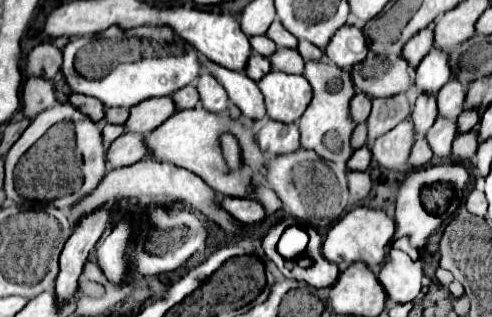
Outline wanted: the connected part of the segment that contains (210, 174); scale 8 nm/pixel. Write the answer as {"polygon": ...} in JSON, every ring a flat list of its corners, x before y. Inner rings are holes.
{"polygon":[[201,106,175,112,169,120,165,120,165,124,161,124,161,128,155,128,151,134,145,136,145,144,149,144,151,158,157,158,157,160,163,160,169,164,177,164,185,170,199,174,213,190,217,190,223,196,245,196,249,192,251,178,257,172,261,172,265,166,263,152,257,148,251,128,243,126,239,120,231,120,221,114,207,112],[221,132,231,132,237,136,241,150,243,150,243,160,245,160,245,166,241,170,235,170,235,172,227,170,227,166,221,158,221,152,219,152,219,142,217,142]]}

